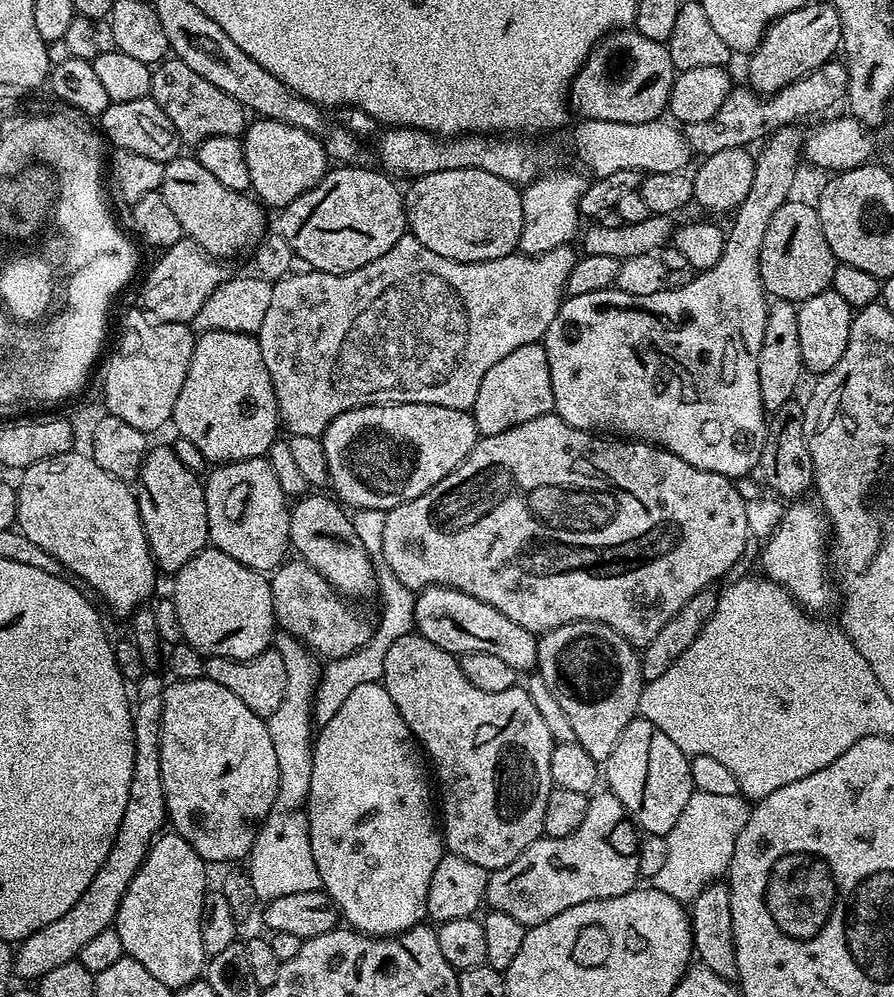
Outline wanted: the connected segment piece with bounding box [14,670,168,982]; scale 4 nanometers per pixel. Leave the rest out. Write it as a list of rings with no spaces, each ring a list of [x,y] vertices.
[[[156,670],[145,671],[143,678],[134,684],[132,704],[132,729],[136,743],[134,774],[130,778],[130,798],[126,802],[126,814],[122,814],[122,826],[114,838],[114,846],[106,862],[102,862],[98,874],[94,874],[94,882],[90,882],[82,898],[78,898],[78,902],[74,902],[74,906],[70,906],[70,910],[66,910],[66,914],[62,914],[58,922],[50,922],[50,926],[30,934],[15,949],[14,972],[17,977],[20,975],[24,979],[21,981],[39,981],[40,977],[50,974],[50,970],[77,959],[82,946],[86,946],[90,938],[95,938],[97,934],[102,934],[102,930],[113,927],[116,911],[122,902],[126,886],[130,886],[138,866],[146,858],[148,847],[152,845],[154,837],[165,827],[168,812],[162,790],[160,719],[166,680],[152,671]]]

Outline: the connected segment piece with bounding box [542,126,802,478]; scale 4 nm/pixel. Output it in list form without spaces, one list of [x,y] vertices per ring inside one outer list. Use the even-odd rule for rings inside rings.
[[[796,126],[777,129],[763,141],[761,152],[755,153],[754,186],[750,186],[750,194],[736,209],[731,217],[732,225],[727,225],[722,258],[714,266],[704,272],[696,272],[692,281],[681,288],[665,288],[658,294],[626,294],[618,287],[606,290],[594,290],[594,294],[578,294],[568,296],[561,303],[558,314],[554,314],[554,322],[546,330],[543,346],[550,366],[550,386],[554,390],[554,411],[567,424],[580,428],[583,432],[593,434],[615,434],[620,438],[627,438],[633,442],[647,442],[658,448],[665,448],[673,452],[682,462],[690,462],[698,470],[710,470],[714,474],[722,474],[729,478],[744,476],[747,472],[755,473],[760,463],[762,442],[768,429],[766,413],[762,406],[762,392],[758,390],[758,354],[762,350],[762,334],[768,317],[769,301],[766,299],[764,283],[760,277],[760,251],[762,238],[766,238],[766,226],[770,226],[770,218],[778,206],[793,195],[792,183],[796,180],[796,163],[802,160],[802,132]]]

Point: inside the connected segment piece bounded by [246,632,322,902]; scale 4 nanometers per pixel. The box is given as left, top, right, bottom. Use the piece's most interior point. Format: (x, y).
(281, 861)

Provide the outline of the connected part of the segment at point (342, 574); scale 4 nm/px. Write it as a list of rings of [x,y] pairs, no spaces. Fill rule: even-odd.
[[[305,494],[291,505],[288,531],[291,547],[295,551],[297,548],[299,559],[318,570],[341,596],[353,598],[371,593],[376,582],[376,568],[362,542],[358,542],[358,534],[354,534],[351,515],[331,495],[312,495]]]

